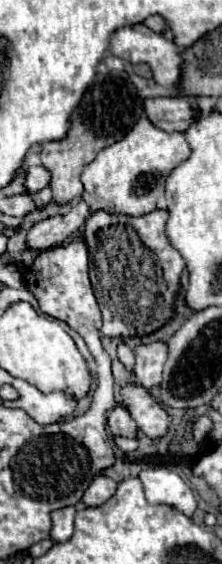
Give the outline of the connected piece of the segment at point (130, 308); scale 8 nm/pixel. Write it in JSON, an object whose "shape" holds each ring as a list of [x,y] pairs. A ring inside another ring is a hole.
{"shape":[[[96,211],[86,221],[90,281],[104,317],[104,337],[148,335],[172,317],[174,295],[184,261],[170,247],[164,227],[168,213],[152,211],[140,217],[120,217]]]}

